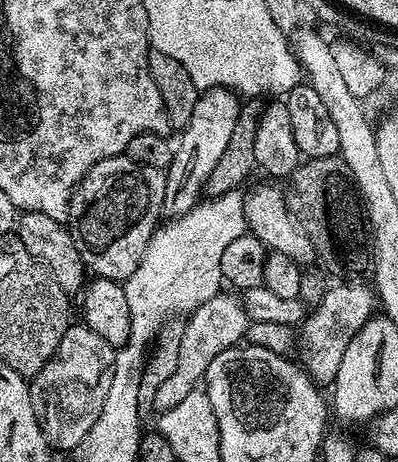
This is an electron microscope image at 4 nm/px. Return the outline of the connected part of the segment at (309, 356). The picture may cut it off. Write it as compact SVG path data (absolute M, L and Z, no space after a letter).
M343 282L332 290L324 289L318 299L320 302L315 315L312 313L302 323L301 330L304 330L304 334L301 334L301 340L304 340L304 344L301 362L312 382L334 383L341 356L345 356L345 348L349 348L349 340L357 336L357 332L370 318L376 317L377 294L370 285L368 286L363 282Z

